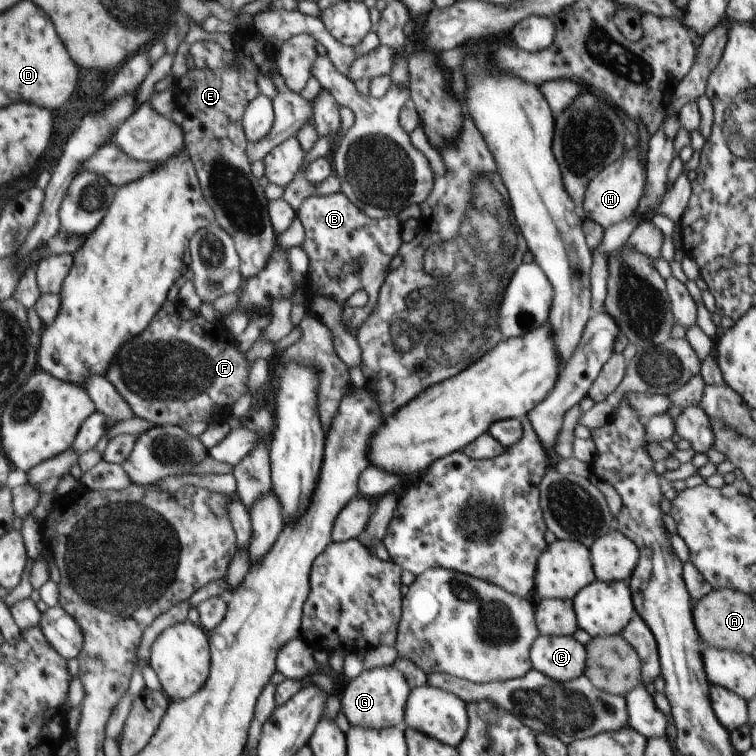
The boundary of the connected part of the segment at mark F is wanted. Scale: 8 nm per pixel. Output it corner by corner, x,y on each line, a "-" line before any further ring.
178,300
168,301
154,316
146,332
141,332
134,340
120,347
105,377
132,407
135,416
154,424
154,427
179,425
180,422
222,422
231,416
232,405
236,400
248,392
251,364
247,356
236,347
234,338
224,327
223,318
208,321
200,312
193,312

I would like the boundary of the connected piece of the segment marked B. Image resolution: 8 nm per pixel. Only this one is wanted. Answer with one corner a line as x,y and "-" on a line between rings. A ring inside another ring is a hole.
342,192
305,198
297,210
297,217
305,228
305,239
300,246
309,257
307,280
302,288
305,306
318,297
335,300
340,305
342,326
356,334
377,306
379,290
391,270
390,262
403,243
402,223
393,216
370,218
-
360,289
368,293
368,302
362,307
343,306

